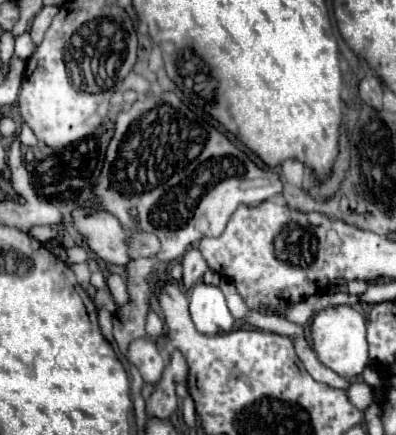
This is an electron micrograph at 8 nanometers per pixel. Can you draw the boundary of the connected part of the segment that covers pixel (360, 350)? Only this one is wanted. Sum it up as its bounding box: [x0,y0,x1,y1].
[310,305,368,379]

